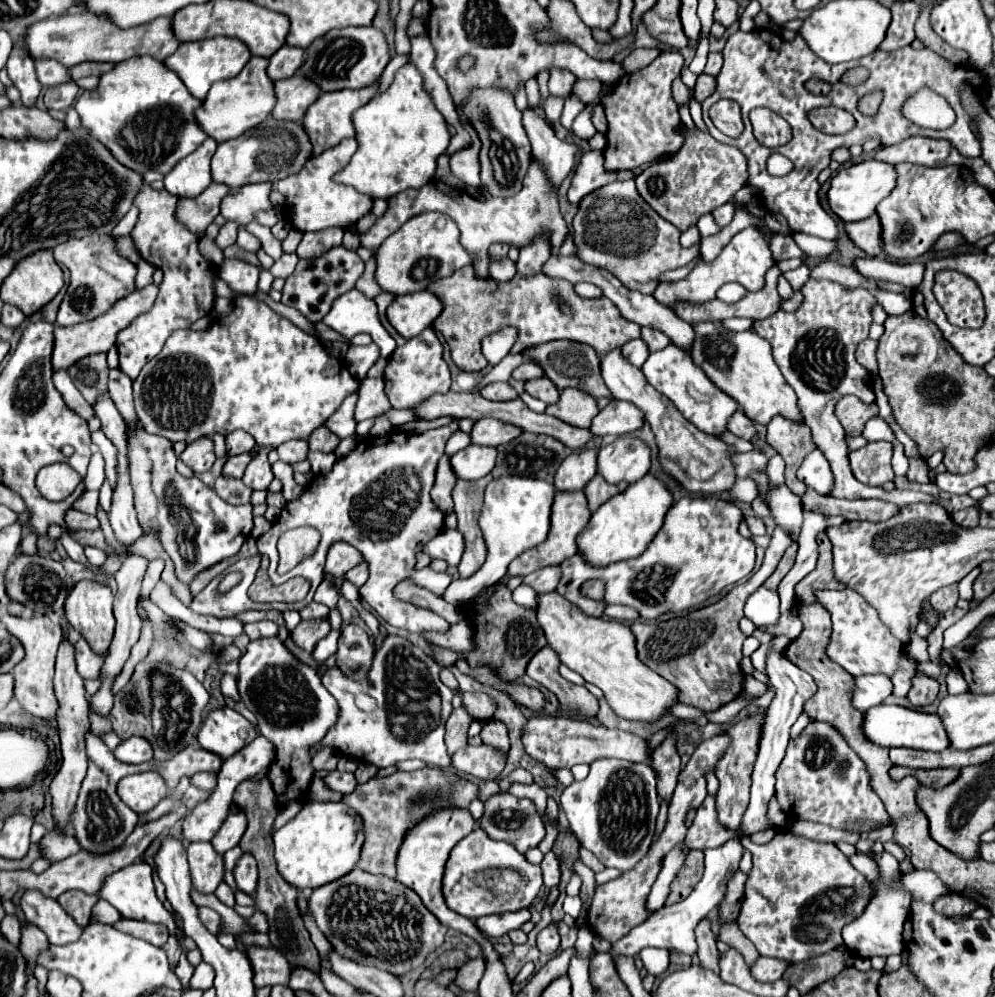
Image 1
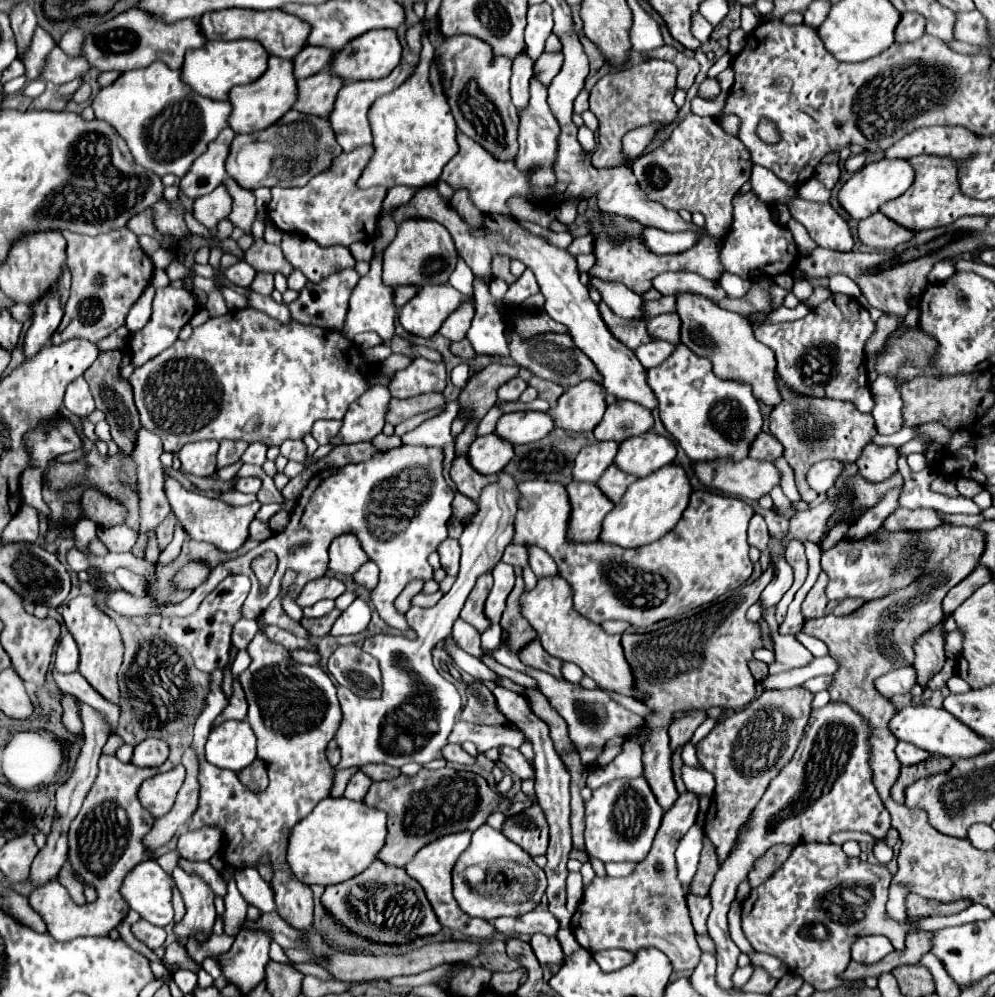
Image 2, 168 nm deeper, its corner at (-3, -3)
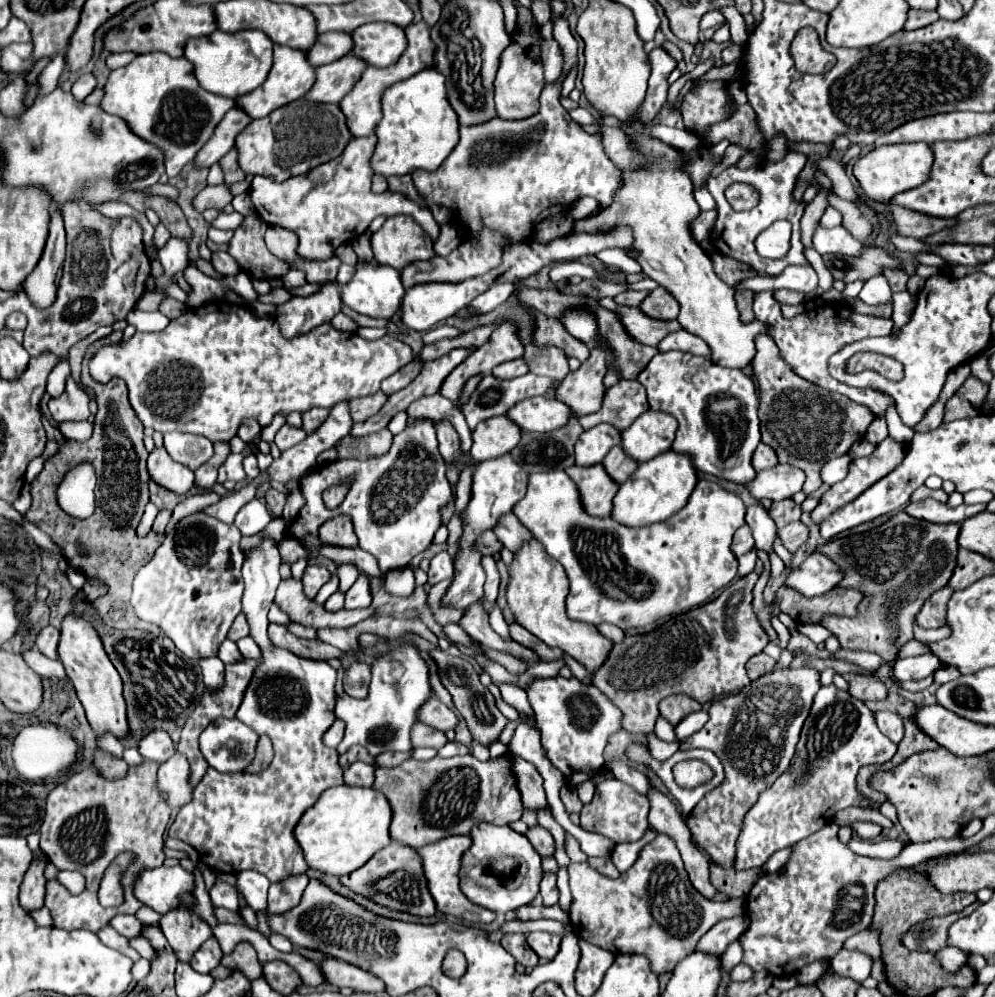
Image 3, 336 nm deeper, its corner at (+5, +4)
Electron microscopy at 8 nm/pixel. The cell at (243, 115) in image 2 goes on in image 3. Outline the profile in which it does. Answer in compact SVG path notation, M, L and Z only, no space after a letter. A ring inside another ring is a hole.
M275 45L273 47L273 67L267 75L267 81L253 89L251 93L245 93L243 97L237 97L235 103L239 109L243 109L251 119L261 119L261 117L267 117L271 111L291 103L291 101L297 101L301 99L313 85L315 81L315 69L305 61L305 51L297 51L297 49L291 49L291 47L281 47L281 45Z

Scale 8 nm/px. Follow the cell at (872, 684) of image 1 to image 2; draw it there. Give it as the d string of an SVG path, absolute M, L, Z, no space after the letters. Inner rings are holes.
M913 666L899 668L893 672L887 672L877 680L877 690L885 696L895 696L895 694L905 694L917 684L917 672Z

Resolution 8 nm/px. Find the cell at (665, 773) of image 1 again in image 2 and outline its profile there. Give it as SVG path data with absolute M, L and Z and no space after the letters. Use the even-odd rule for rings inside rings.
M687 710L685 716L677 718L671 728L669 728L669 736L671 736L671 748L675 750L677 746L683 746L685 742L691 740L693 732L697 730L697 726L701 722L707 720L707 712L705 710Z

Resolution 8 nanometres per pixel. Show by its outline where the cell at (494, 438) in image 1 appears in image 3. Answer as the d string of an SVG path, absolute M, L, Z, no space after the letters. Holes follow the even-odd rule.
M541 395L541 397L525 399L517 405L513 405L507 411L507 417L515 425L519 425L523 431L547 433L547 431L567 425L567 421L571 419L571 411L561 401Z

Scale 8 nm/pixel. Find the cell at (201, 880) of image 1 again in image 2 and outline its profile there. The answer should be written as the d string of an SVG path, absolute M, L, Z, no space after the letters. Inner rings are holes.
M179 866L173 870L177 888L183 896L185 916L175 922L173 934L177 940L189 940L197 934L211 934L215 922L215 904L213 890L197 876L189 876Z

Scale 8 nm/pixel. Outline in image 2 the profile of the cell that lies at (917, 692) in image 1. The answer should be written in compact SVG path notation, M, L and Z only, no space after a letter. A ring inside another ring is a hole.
M945 614L943 620L929 632L925 632L921 638L917 638L915 644L915 670L917 670L917 682L925 688L927 680L937 674L945 664L945 636L943 636L943 624L949 616Z

